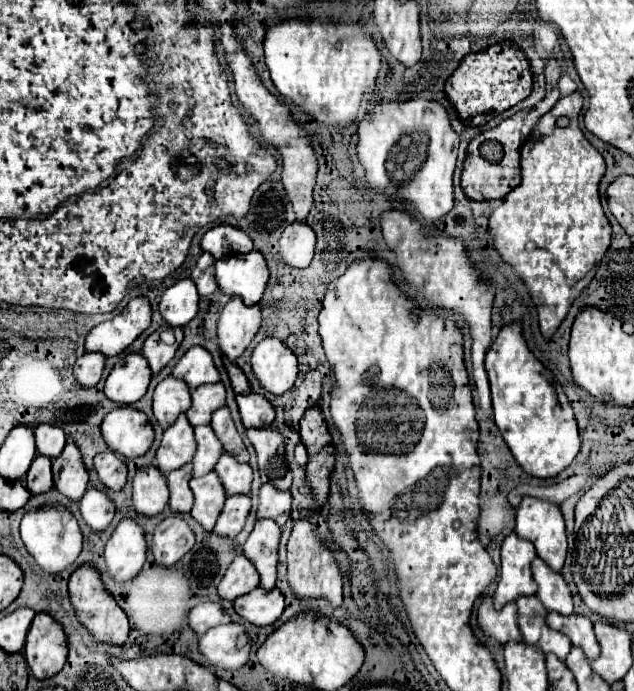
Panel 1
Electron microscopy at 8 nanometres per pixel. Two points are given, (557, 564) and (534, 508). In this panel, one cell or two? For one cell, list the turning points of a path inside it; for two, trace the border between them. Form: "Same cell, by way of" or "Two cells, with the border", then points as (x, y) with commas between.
Same cell, by way of (552, 558)

